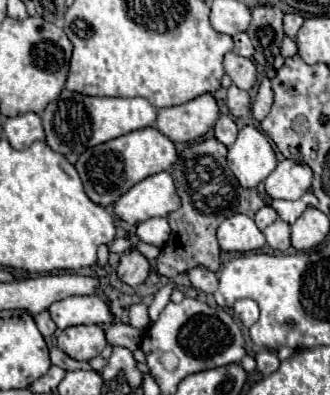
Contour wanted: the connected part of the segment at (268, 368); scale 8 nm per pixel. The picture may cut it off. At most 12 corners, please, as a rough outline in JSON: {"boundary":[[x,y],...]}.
{"boundary":[[270,349],[254,355],[258,371],[270,375],[280,367],[280,359]]}

